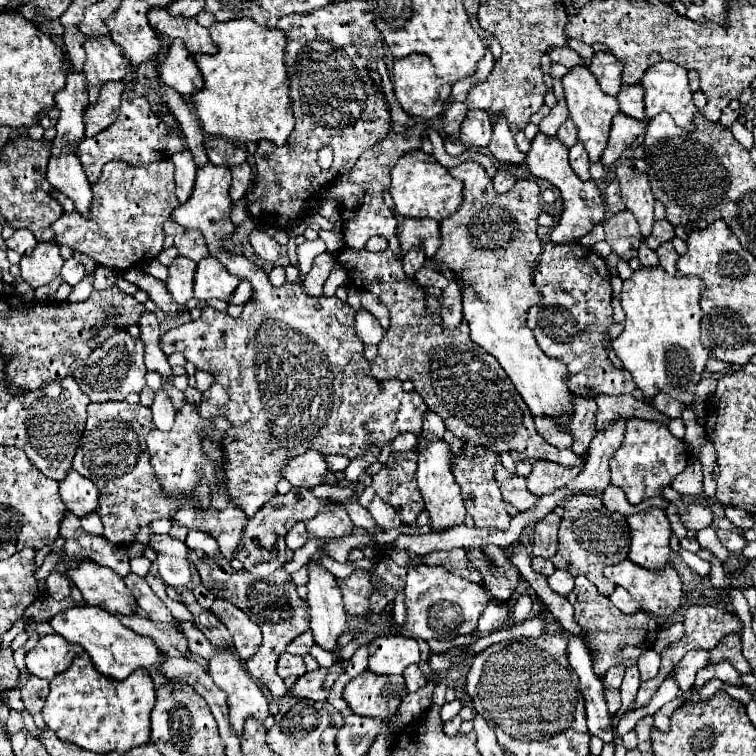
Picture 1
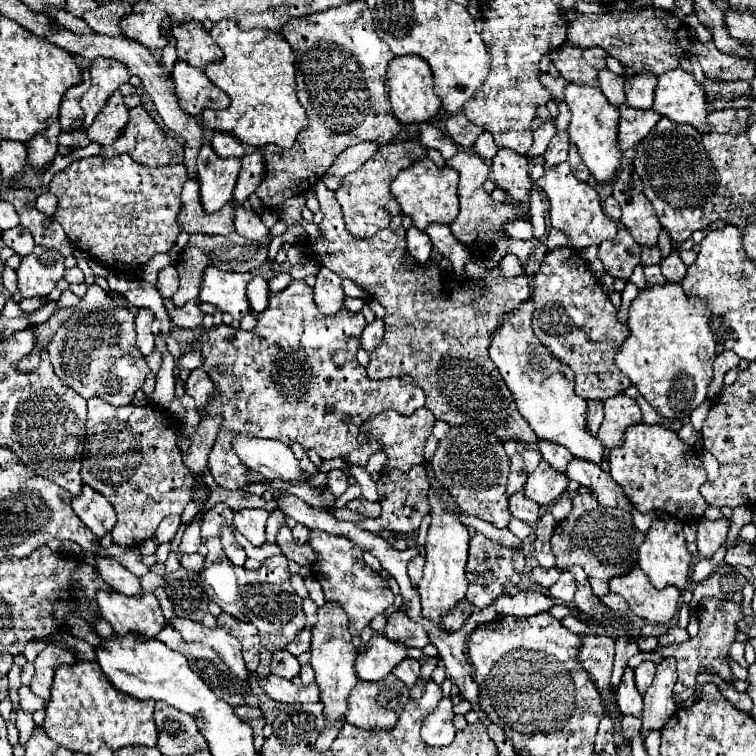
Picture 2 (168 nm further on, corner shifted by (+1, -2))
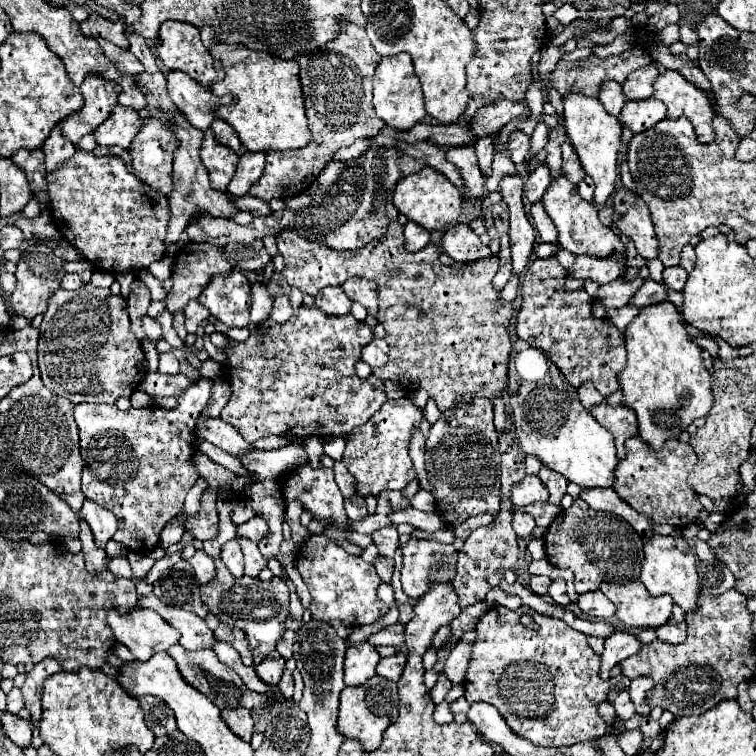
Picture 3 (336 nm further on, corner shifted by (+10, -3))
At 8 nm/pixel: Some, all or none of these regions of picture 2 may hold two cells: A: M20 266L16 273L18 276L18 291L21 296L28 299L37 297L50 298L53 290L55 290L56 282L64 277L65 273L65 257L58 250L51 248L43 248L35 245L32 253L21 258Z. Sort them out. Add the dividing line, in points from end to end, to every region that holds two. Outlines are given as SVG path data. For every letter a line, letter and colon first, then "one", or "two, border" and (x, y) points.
A: one

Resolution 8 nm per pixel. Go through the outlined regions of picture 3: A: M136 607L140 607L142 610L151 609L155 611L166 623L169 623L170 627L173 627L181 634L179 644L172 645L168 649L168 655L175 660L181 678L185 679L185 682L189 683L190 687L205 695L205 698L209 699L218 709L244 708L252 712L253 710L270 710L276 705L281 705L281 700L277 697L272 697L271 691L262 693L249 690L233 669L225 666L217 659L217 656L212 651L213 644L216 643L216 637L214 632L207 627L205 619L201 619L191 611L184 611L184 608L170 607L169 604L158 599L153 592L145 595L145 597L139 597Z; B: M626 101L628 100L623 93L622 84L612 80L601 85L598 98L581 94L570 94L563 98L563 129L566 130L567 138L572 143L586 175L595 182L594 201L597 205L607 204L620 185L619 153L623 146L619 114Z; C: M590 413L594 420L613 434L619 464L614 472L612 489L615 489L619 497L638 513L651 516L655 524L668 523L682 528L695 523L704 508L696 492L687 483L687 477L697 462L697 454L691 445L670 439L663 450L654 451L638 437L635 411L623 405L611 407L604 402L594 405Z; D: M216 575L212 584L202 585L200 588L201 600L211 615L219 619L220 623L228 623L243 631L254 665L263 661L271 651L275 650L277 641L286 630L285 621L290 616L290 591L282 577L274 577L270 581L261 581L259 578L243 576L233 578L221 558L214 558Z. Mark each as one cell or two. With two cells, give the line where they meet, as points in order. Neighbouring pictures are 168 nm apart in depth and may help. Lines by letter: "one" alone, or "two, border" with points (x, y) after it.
A: two, border (178, 644), (181, 644), (188, 650), (202, 647), (211, 648)
B: two, border (598, 97), (601, 105), (612, 116), (618, 118)
C: two, border (637, 436), (630, 437), (624, 443), (625, 456), (619, 460)
D: one

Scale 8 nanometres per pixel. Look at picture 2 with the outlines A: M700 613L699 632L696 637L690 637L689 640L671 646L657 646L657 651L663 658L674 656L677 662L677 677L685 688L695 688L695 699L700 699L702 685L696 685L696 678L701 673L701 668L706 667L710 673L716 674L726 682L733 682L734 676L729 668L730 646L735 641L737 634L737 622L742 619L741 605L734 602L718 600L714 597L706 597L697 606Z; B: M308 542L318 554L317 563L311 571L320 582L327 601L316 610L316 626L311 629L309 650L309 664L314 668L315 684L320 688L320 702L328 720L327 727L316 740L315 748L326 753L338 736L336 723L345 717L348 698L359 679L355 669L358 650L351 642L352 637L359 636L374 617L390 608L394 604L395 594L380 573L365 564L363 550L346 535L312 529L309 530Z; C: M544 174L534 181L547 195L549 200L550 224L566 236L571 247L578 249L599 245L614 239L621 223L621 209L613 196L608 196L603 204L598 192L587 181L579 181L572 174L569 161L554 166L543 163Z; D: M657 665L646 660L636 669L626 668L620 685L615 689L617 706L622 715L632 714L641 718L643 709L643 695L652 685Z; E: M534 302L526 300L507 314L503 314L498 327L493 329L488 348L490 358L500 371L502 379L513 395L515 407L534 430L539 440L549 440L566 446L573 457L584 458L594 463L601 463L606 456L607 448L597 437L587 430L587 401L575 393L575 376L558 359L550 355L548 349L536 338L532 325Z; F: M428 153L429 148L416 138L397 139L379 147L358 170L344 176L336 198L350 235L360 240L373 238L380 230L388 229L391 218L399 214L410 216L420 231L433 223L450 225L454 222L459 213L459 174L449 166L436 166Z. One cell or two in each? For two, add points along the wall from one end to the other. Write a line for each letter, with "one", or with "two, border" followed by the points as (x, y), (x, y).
A: one
B: two, border (327, 601), (335, 600), (345, 611), (347, 628), (352, 636)
C: two, border (603, 204), (602, 209), (619, 224)
D: two, border (634, 669), (634, 685), (642, 695)
E: one
F: two, border (427, 157), (418, 159), (404, 167), (389, 183), (390, 193), (399, 206), (401, 213)

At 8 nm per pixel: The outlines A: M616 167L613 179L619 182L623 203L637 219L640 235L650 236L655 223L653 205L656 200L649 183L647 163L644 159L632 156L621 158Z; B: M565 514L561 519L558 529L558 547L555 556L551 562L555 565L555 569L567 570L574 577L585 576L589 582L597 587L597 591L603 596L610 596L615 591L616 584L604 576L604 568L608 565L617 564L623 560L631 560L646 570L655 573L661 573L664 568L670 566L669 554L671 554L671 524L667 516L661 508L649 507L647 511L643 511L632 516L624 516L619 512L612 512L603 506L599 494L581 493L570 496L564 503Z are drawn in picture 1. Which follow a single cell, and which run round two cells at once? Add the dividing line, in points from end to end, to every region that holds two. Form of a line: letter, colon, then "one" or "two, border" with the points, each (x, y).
A: one
B: two, border (626, 516), (627, 527), (630, 530), (628, 558)

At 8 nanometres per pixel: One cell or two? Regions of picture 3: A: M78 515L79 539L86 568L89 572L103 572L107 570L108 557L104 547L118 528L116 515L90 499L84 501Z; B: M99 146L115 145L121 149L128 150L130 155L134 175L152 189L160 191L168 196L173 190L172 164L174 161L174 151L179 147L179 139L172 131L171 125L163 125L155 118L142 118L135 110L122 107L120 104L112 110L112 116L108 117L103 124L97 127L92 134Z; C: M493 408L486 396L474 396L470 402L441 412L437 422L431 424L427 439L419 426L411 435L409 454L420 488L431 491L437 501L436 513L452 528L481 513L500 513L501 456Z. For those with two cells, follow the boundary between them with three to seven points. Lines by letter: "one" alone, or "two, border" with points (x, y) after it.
A: two, border (80, 518), (82, 517), (87, 523), (92, 532), (93, 541), (103, 548)
B: two, border (142, 120), (140, 128), (128, 150)
C: two, border (426, 439), (423, 459), (425, 477), (431, 490)

